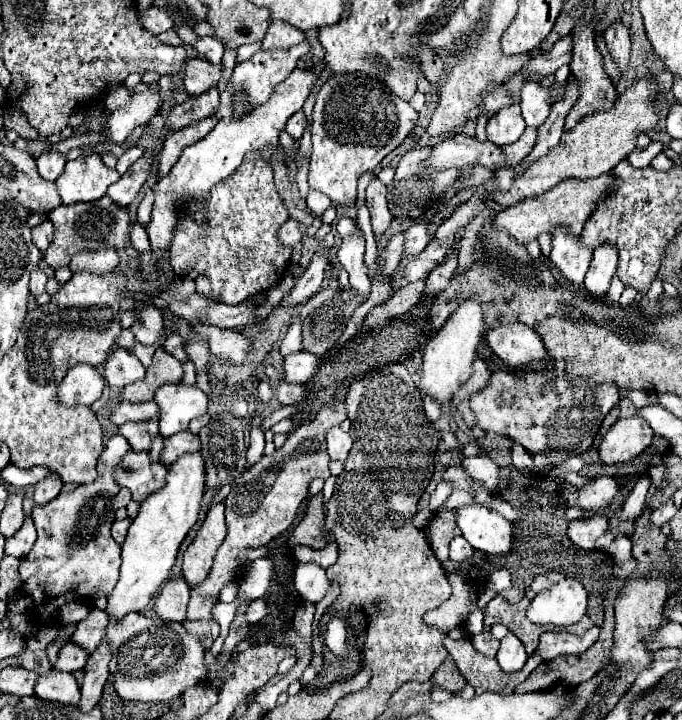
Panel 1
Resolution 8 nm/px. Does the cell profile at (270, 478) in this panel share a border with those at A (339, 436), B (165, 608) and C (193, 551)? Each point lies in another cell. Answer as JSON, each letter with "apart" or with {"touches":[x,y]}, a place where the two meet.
{"A":{"touches":[325,440]},"B":{"touches":[187,603]},"C":{"touches":[218,548]}}

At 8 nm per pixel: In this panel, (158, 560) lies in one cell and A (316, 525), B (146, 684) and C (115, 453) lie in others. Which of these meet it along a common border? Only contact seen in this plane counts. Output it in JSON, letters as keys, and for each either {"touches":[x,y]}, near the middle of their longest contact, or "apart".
{"A":"apart","B":{"touches":[128,614]},"C":{"touches":[119,570]}}

